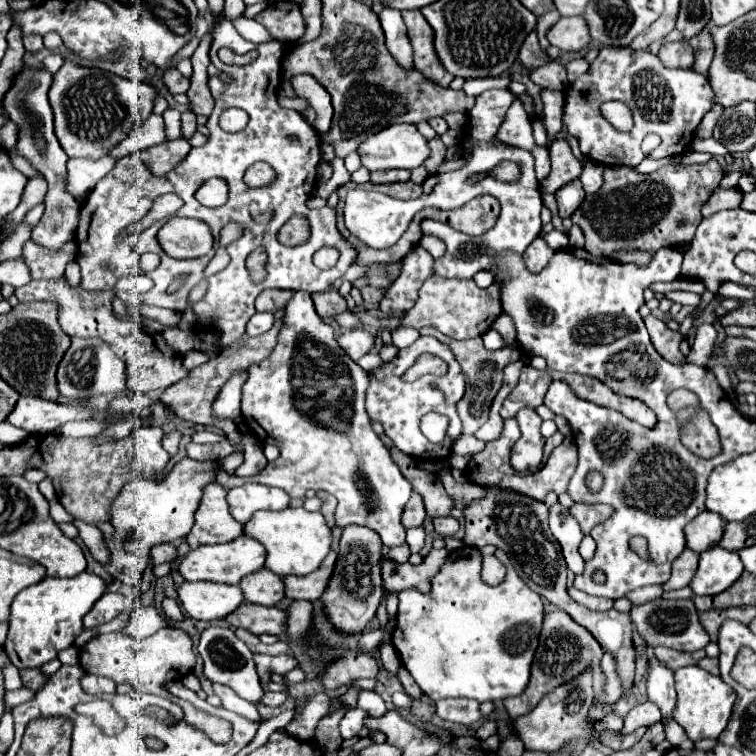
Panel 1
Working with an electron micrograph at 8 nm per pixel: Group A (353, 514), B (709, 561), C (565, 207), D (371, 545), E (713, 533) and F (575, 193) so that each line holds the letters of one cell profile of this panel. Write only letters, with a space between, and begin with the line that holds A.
A
B
C F
D
E

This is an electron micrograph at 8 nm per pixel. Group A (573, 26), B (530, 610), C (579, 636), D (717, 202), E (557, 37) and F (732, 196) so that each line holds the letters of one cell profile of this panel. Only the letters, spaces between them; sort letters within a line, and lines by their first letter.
A E
B
C
D F

